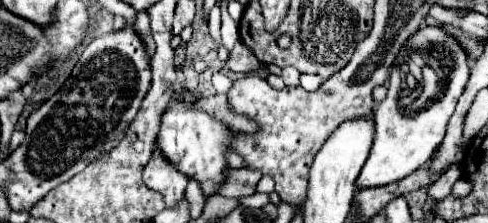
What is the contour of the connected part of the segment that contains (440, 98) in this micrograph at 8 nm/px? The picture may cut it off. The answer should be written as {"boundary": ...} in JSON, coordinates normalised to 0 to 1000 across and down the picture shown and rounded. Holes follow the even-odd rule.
{"boundary":[[[875,117],[857,135],[855,148],[867,157],[848,157],[855,170],[842,197],[844,220],[877,224],[881,206],[922,215],[926,296],[914,332],[910,395],[898,404],[898,413],[885,413],[885,430],[881,430],[881,413],[865,413],[861,386],[840,404],[836,377],[828,368],[832,341],[824,341],[824,332],[832,332],[832,296],[820,296],[820,287],[807,296],[811,332],[799,332],[795,430],[770,475],[770,502],[766,502],[770,601],[766,601],[762,691],[754,700],[738,789],[730,798],[730,834],[742,843],[742,852],[816,816],[816,807],[832,798],[836,780],[852,771],[857,753],[865,753],[869,735],[881,726],[893,655],[910,619],[914,556],[918,556],[918,538],[922,538],[922,520],[934,484],[939,439],[947,430],[947,404],[951,404],[955,368],[959,368],[963,314],[959,314],[959,287],[955,287],[955,242],[908,130],[893,117]],[[820,314],[828,314],[828,323],[820,323]]]}

